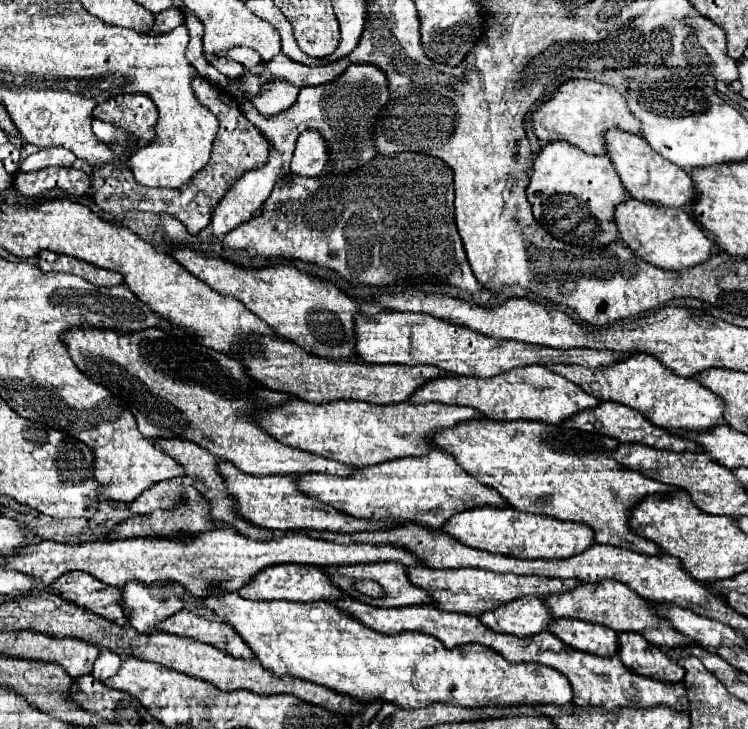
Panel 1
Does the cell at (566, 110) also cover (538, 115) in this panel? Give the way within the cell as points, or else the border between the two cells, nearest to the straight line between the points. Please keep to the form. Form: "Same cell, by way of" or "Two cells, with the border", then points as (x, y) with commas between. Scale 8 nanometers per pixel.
Same cell, by way of (548, 109)

